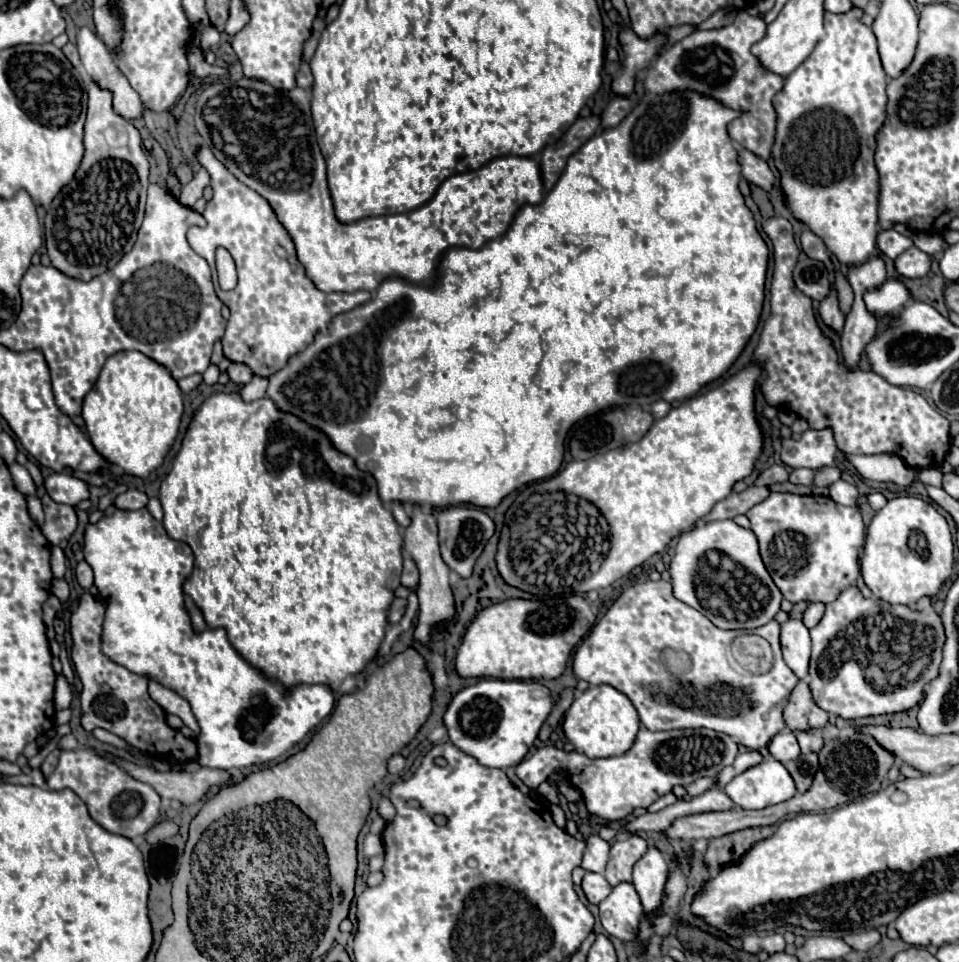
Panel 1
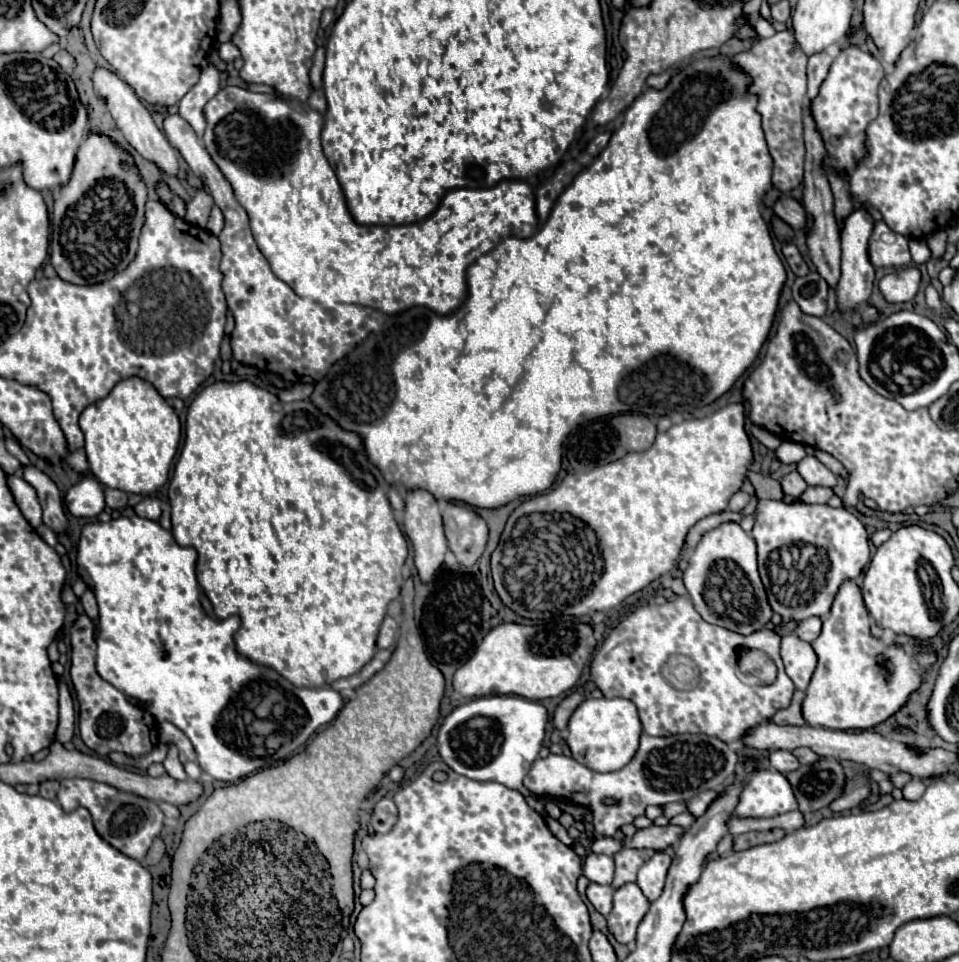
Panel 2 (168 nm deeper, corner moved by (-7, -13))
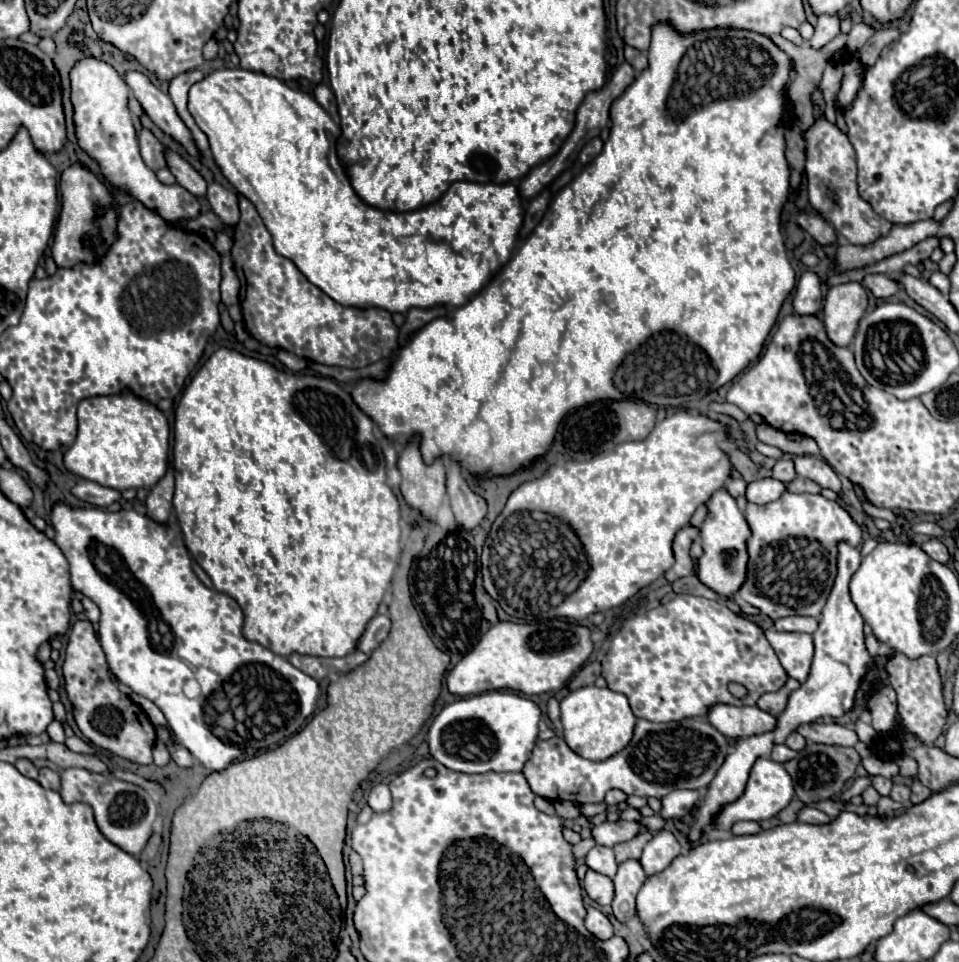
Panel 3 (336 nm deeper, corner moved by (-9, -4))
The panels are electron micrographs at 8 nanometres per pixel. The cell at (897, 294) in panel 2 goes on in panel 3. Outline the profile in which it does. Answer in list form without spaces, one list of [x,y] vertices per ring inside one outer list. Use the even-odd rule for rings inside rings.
[[[870,274],[862,280],[862,284],[876,296],[876,298],[890,298],[894,296],[902,284],[894,278],[890,278],[888,274]]]

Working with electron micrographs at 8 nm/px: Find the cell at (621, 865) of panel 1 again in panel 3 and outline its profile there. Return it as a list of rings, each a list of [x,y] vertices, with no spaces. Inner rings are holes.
[[[644,832],[628,842],[622,842],[622,844],[616,844],[614,846],[614,852],[616,852],[616,862],[622,864],[626,860],[638,860],[640,858],[640,852],[642,848],[652,840],[652,834],[650,832]]]

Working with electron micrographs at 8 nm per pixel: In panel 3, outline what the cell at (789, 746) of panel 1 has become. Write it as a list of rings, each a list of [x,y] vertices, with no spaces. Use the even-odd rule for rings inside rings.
[[[778,744],[778,746],[772,750],[772,760],[774,760],[774,762],[780,762],[780,764],[792,760],[794,756],[796,756],[796,752],[790,750],[786,744]]]

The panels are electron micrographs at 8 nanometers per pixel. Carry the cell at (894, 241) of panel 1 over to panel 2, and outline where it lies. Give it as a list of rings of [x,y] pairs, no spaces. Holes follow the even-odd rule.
[[[884,221],[874,223],[874,231],[868,241],[868,257],[874,267],[902,267],[912,261],[908,239],[892,233]],[[882,235],[894,235],[894,241],[886,243]]]

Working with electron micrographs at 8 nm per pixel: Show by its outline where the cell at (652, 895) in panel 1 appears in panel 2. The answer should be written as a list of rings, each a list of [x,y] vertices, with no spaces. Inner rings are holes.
[[[656,851],[656,855],[646,861],[638,871],[638,887],[648,897],[648,901],[654,901],[660,897],[664,889],[664,879],[670,867],[670,855],[666,851]]]

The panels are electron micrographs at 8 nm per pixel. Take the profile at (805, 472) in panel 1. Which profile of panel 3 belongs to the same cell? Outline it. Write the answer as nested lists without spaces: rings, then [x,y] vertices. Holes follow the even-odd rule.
[[[780,458],[776,464],[774,464],[774,468],[772,468],[772,476],[776,478],[776,480],[780,480],[780,482],[784,482],[784,484],[788,484],[788,482],[792,482],[794,478],[796,478],[796,470],[794,470],[794,462],[792,462],[792,458]]]

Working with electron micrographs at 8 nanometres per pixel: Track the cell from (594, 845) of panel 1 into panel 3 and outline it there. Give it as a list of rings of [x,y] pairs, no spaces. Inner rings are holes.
[[[594,846],[586,854],[586,864],[590,870],[596,870],[608,878],[612,878],[618,870],[618,864],[614,860],[614,852],[612,852],[612,848],[606,848],[606,846]]]

